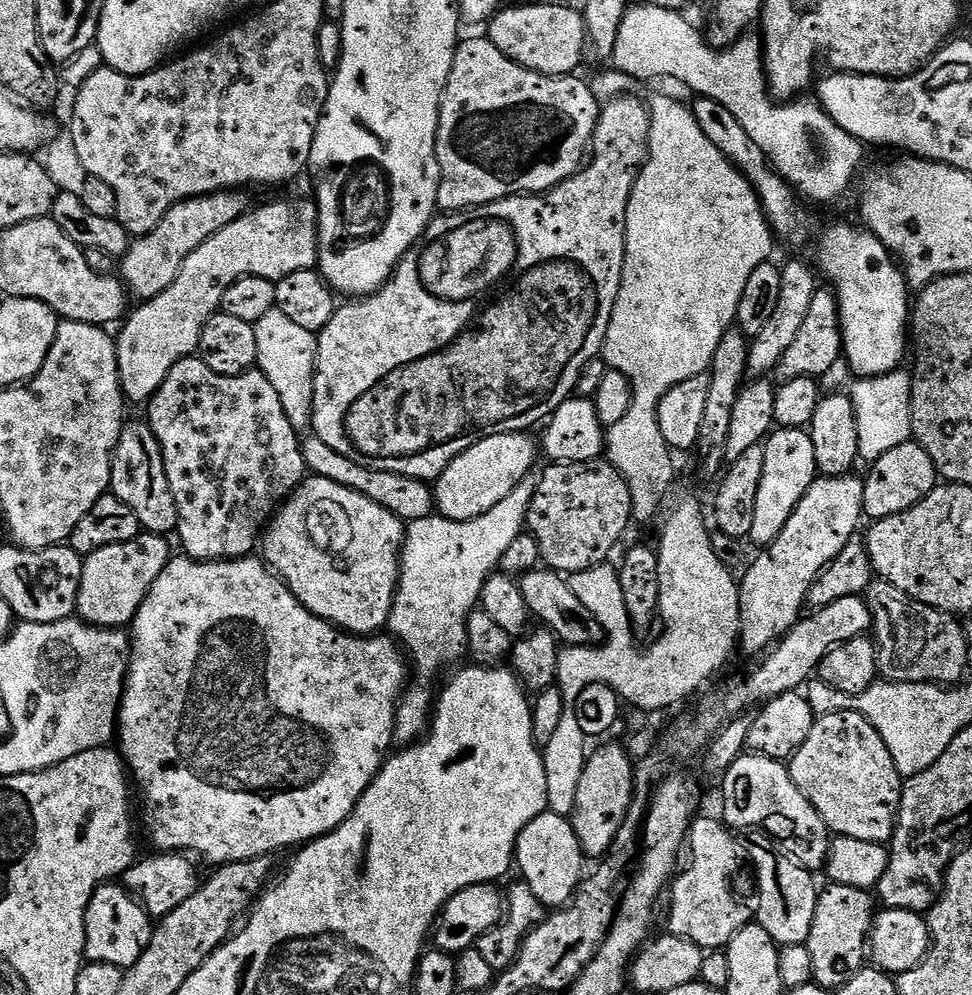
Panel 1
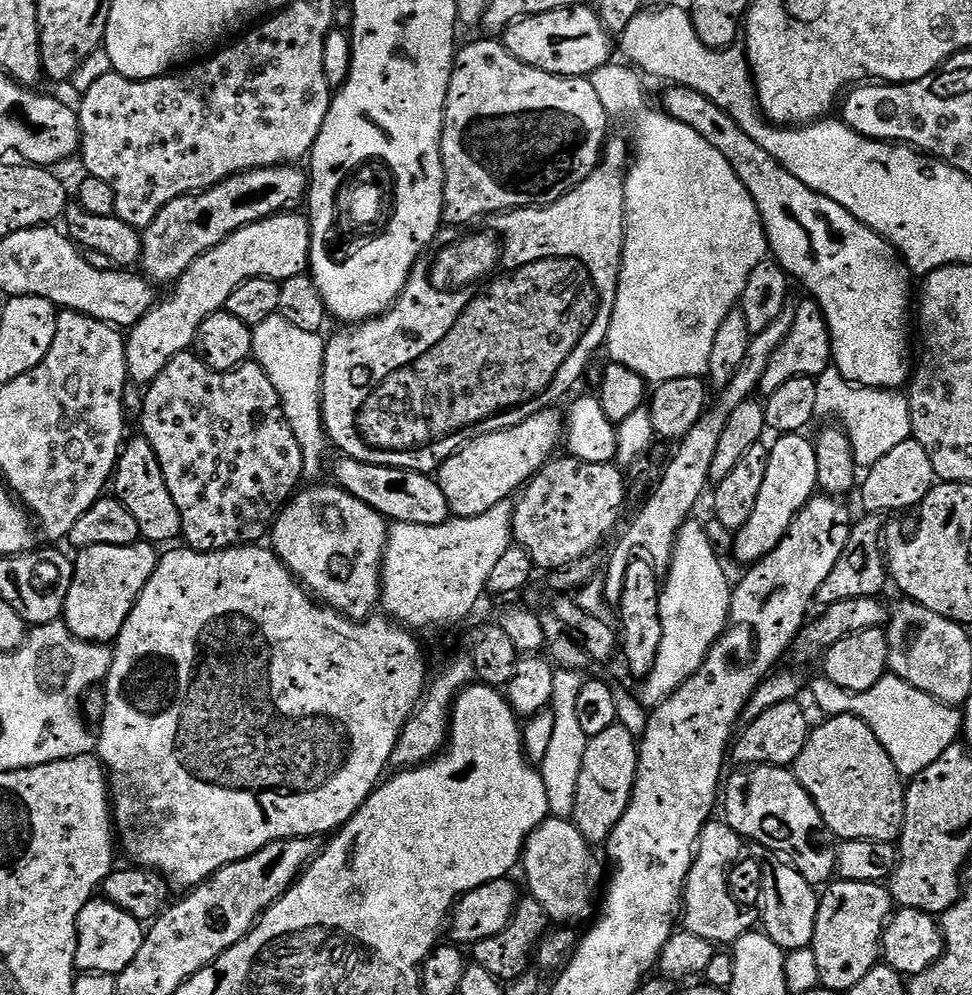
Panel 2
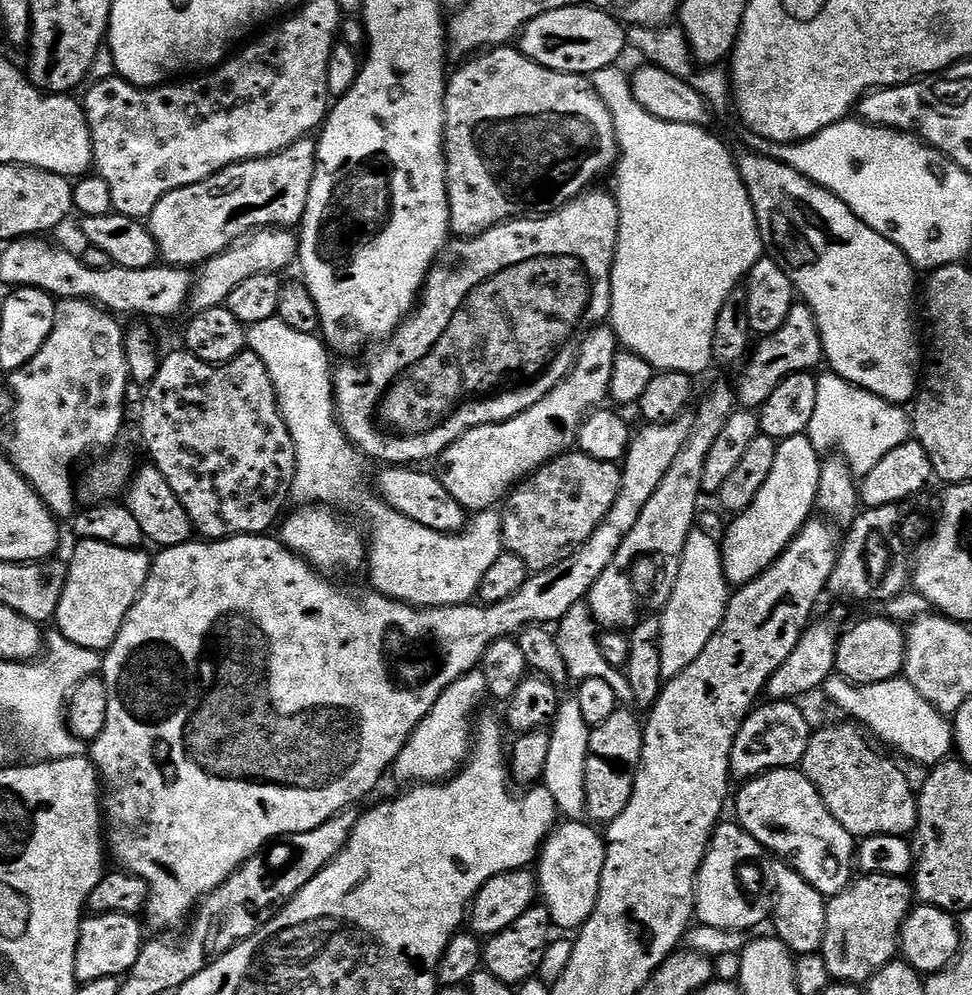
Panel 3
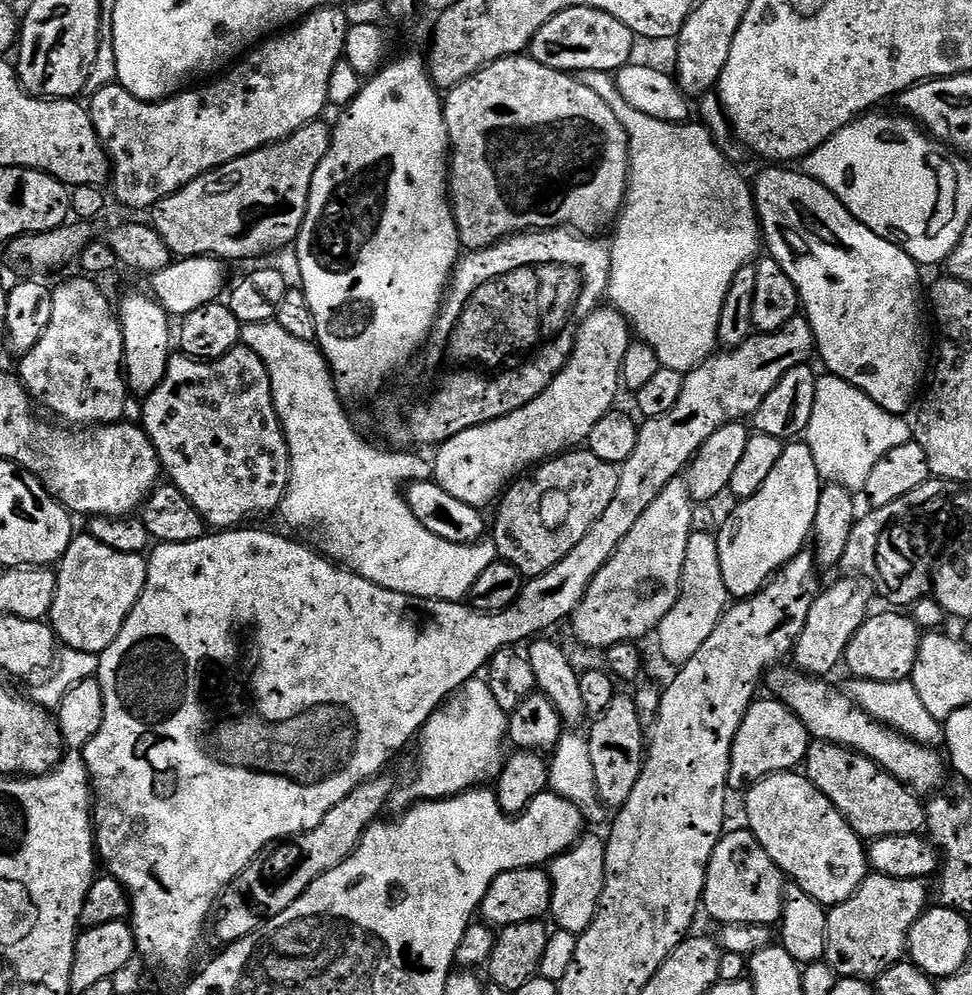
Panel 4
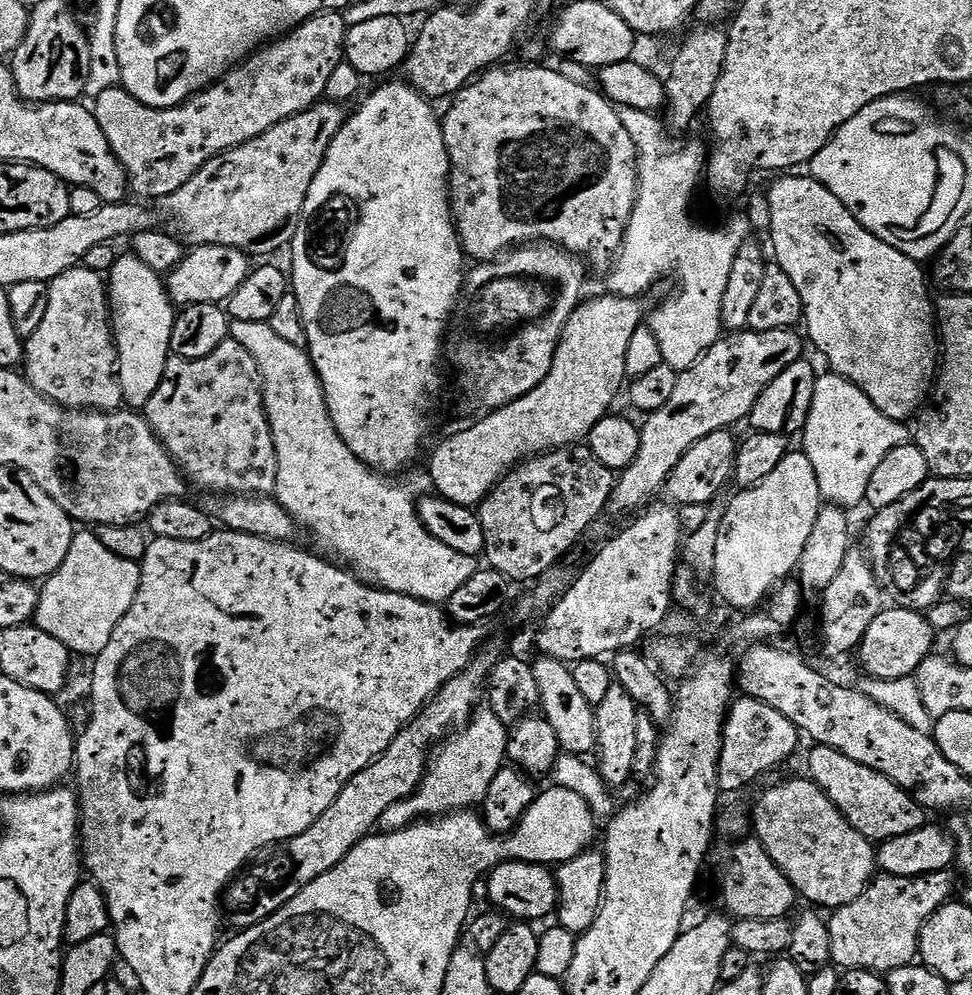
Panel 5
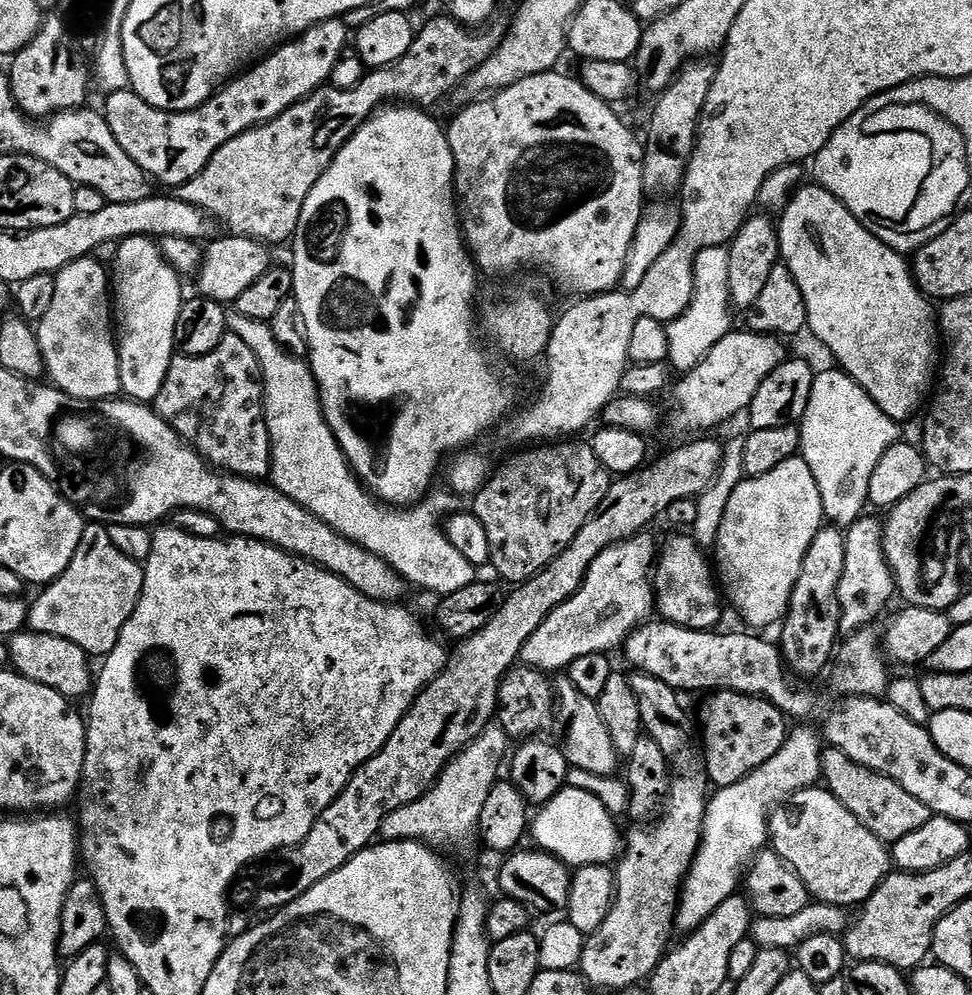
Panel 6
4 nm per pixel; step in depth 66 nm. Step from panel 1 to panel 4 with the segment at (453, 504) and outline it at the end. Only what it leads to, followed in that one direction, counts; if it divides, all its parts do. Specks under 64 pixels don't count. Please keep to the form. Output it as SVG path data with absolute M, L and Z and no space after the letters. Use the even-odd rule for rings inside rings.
M611 306L597 308L576 331L568 365L534 402L526 402L526 406L494 422L462 430L462 434L435 449L436 461L432 464L435 483L446 494L458 498L458 502L484 510L487 504L495 505L504 489L533 466L579 449L587 441L590 430L598 426L607 412L613 411L615 404L612 403L622 392L622 358L626 358L626 350L633 340L630 325L622 313Z

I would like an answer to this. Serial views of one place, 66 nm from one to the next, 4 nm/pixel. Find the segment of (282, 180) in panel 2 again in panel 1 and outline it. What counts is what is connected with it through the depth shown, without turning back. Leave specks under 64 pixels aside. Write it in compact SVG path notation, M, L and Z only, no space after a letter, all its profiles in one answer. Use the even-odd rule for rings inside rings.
M229 190L226 192L211 192L209 196L192 196L189 200L175 204L158 224L145 236L137 236L129 243L128 253L118 264L118 272L122 283L137 301L154 299L174 278L178 278L178 270L182 270L182 262L206 242L206 238L214 238L218 230L230 226L245 212L249 211L249 193L244 190Z

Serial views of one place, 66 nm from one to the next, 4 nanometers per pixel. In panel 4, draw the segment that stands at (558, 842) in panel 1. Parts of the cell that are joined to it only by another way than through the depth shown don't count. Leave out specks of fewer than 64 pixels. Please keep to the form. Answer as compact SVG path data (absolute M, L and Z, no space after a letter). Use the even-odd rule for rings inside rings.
M581 835L568 851L556 857L550 864L552 878L552 907L550 916L556 919L555 927L575 934L584 932L592 925L600 909L606 874L605 841L596 836Z

